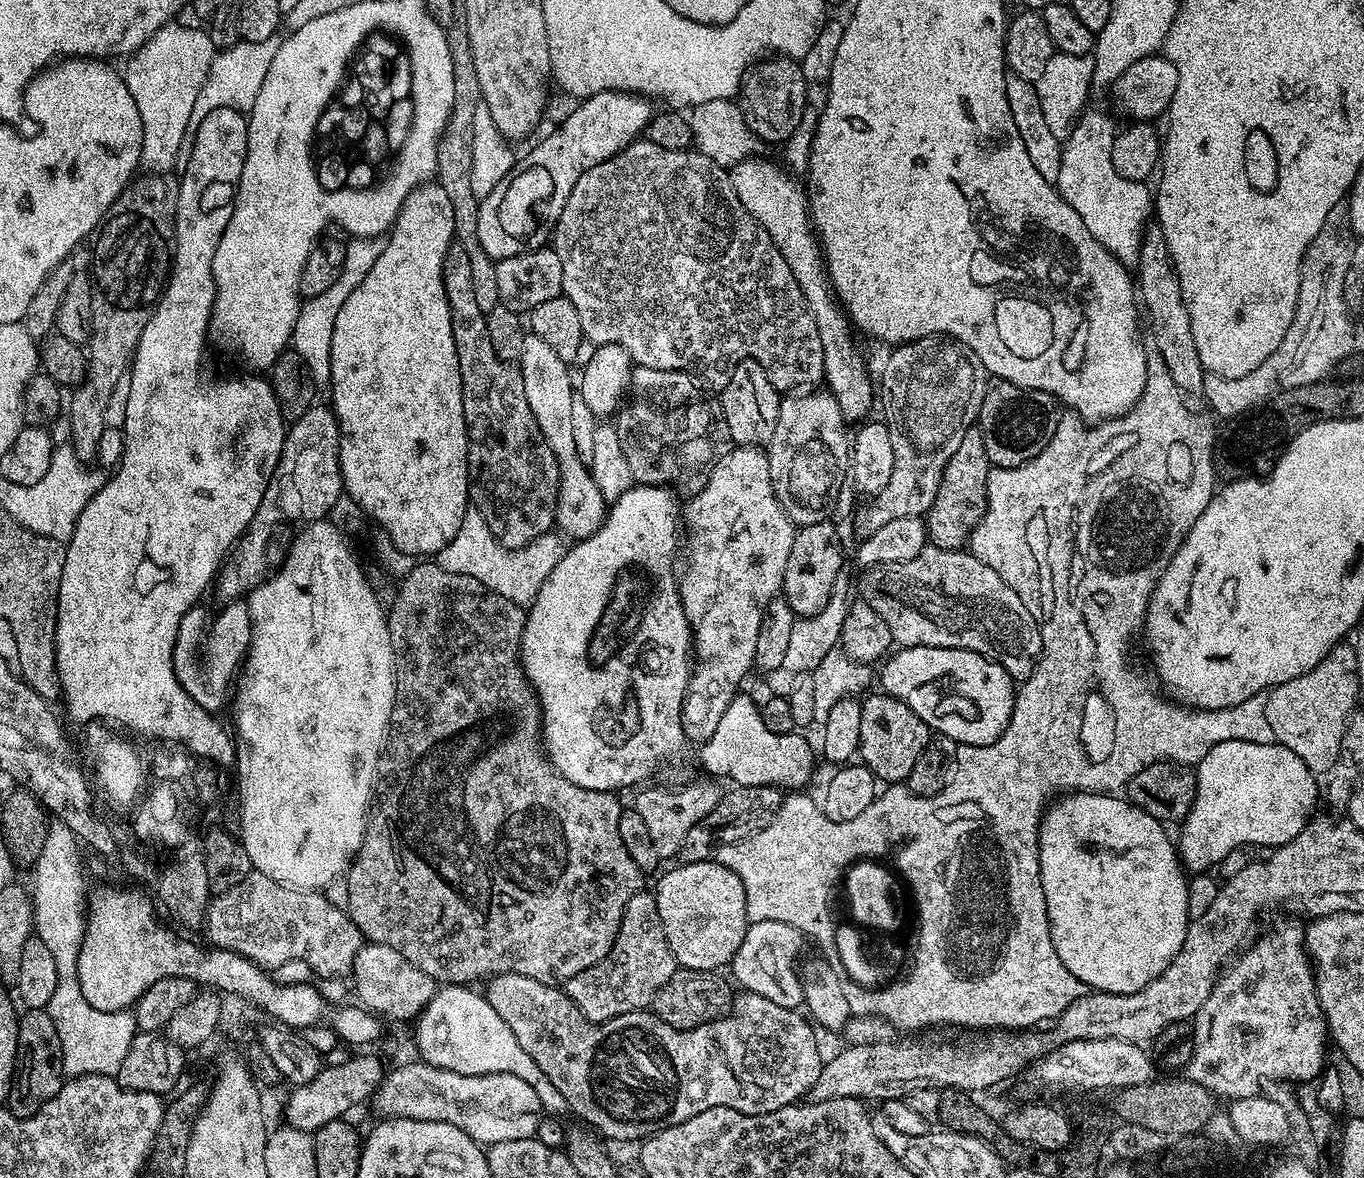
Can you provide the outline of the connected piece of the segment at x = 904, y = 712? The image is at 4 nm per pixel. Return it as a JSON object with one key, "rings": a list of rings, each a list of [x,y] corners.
{"rings":[[[876,690],[873,696],[863,697],[862,734],[860,735],[859,759],[875,774],[877,781],[885,785],[899,784],[907,781],[918,754],[926,750],[930,739],[930,730],[906,702],[889,696],[883,690]]]}

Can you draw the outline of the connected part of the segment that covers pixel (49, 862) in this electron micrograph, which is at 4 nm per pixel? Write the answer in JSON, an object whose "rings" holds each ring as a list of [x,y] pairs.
{"rings":[[[53,819],[48,826],[48,833],[42,842],[42,854],[38,854],[32,872],[32,884],[30,883],[30,895],[32,898],[32,927],[34,934],[38,938],[42,938],[43,944],[50,949],[50,954],[54,957],[54,966],[58,970],[58,986],[54,986],[54,995],[50,997],[50,1002],[47,1006],[47,1011],[50,1018],[54,1018],[54,1026],[58,1030],[58,1042],[62,1042],[62,1066],[64,1067],[65,1077],[71,1078],[74,1076],[85,1076],[86,1074],[102,1074],[103,1076],[116,1076],[122,1066],[122,1058],[126,1058],[126,1050],[130,1050],[130,1042],[136,1037],[136,1017],[131,1011],[125,1010],[123,1012],[103,1012],[102,1010],[94,1010],[94,1006],[90,1006],[90,1002],[86,1002],[86,998],[82,998],[82,990],[80,983],[76,977],[78,970],[78,954],[82,946],[82,938],[84,937],[84,922],[86,919],[86,891],[84,892],[84,876],[86,877],[85,869],[82,867],[82,860],[80,864],[80,856],[76,853],[78,849],[78,841],[75,834],[70,830],[70,826],[66,826],[66,822],[58,819]]]}

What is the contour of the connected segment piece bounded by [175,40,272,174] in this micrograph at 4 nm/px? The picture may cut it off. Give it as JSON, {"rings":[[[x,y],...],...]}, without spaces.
{"rings":[[[240,40],[234,46],[221,48],[210,62],[210,70],[206,74],[206,82],[202,82],[202,90],[198,90],[198,99],[194,102],[194,114],[190,114],[190,126],[186,126],[186,134],[182,137],[182,147],[178,150],[175,171],[182,174],[186,166],[190,166],[190,154],[194,150],[196,128],[200,119],[210,110],[229,106],[250,106],[254,98],[258,98],[258,90],[262,90],[262,81],[270,70],[269,42],[246,42]]]}

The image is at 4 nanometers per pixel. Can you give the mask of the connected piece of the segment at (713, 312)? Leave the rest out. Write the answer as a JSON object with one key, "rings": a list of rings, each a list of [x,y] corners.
{"rings":[[[637,138],[618,154],[606,158],[606,162],[590,166],[590,170],[586,170],[582,178],[574,182],[574,190],[570,190],[566,206],[562,206],[562,214],[554,233],[554,247],[562,261],[563,295],[574,302],[578,318],[582,321],[584,339],[589,345],[617,344],[628,351],[633,365],[654,370],[687,372],[708,390],[724,388],[734,365],[747,359],[758,361],[762,370],[766,370],[766,378],[770,378],[772,385],[781,394],[792,394],[805,386],[819,385],[816,383],[824,380],[822,341],[818,338],[818,326],[814,326],[814,314],[810,314],[806,298],[798,282],[794,282],[790,266],[786,266],[786,258],[782,258],[778,246],[774,246],[764,227],[748,213],[742,202],[738,202],[729,169],[716,165],[697,150],[662,150],[662,146],[654,146],[654,142]]]}

